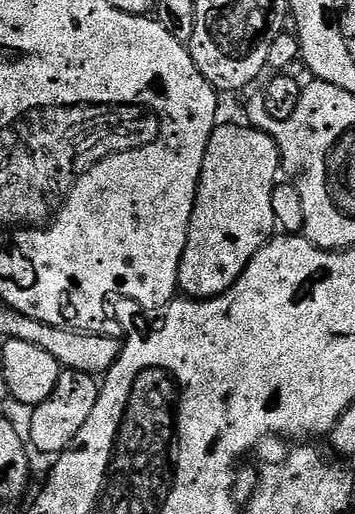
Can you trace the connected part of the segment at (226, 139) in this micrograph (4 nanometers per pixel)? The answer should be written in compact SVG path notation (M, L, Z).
M216 124L205 147L187 246L179 268L179 289L191 299L230 293L253 255L277 233L273 191L281 177L279 148L265 131L242 124Z

